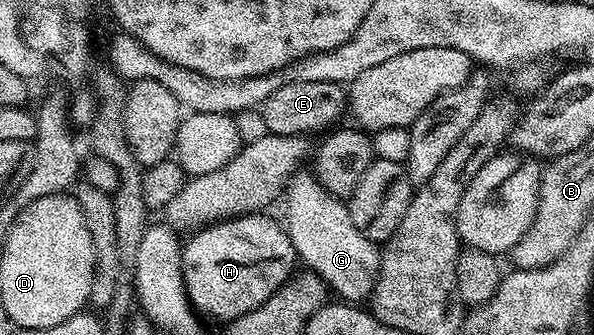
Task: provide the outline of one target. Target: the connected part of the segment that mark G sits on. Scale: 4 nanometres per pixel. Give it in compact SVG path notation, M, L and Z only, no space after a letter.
M310 170L294 173L286 186L285 230L290 235L294 255L316 273L335 297L346 302L362 302L374 291L382 254L375 241L364 238L352 222L350 205L341 196L332 195Z

